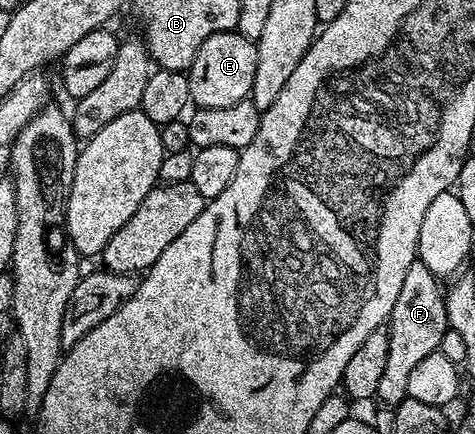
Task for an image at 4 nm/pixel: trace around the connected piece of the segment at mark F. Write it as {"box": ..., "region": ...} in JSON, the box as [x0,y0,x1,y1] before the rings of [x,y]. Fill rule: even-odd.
{"box":[376,259,449,407],"region":[[[420,259],[413,261],[411,267],[407,267],[399,299],[395,299],[395,307],[387,322],[387,363],[383,367],[383,376],[379,379],[376,400],[389,407],[400,404],[407,397],[407,379],[411,370],[420,361],[427,359],[427,355],[440,350],[443,335],[449,329],[442,282],[434,273],[427,271]]]}

